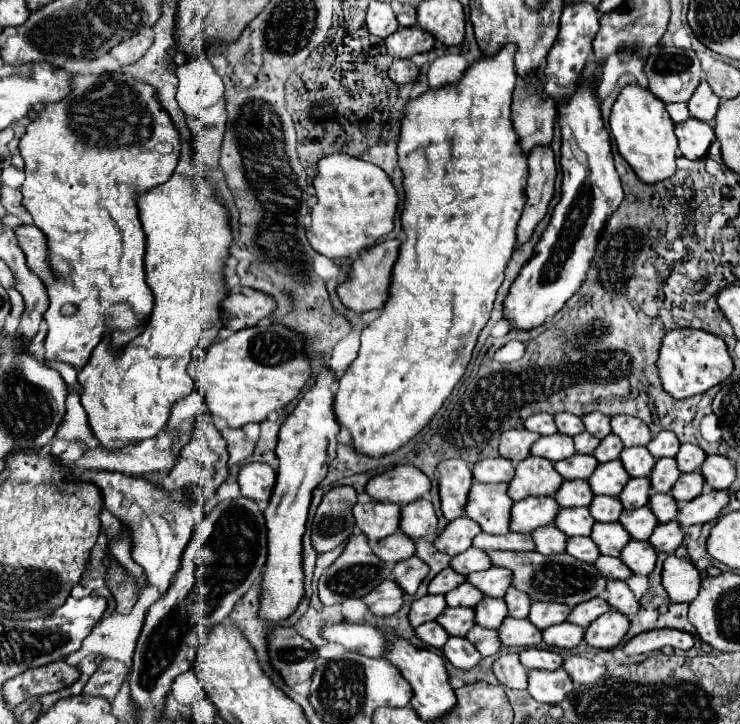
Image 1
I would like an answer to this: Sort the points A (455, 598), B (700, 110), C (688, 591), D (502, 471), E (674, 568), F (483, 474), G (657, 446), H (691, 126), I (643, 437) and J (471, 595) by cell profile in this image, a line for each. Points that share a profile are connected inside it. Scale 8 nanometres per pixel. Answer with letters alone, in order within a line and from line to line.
A J
B
C E
D F
G
H
I

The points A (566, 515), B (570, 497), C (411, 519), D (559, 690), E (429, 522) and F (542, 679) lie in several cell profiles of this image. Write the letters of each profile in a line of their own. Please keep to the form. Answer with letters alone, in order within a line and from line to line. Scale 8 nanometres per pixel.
A
B
C E
D F

